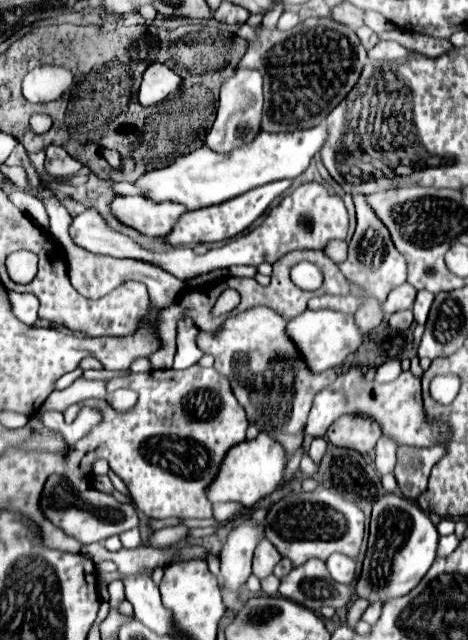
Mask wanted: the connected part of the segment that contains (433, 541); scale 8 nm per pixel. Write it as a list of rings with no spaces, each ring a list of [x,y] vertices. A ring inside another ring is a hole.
[[[392,493],[378,497],[372,509],[368,551],[362,563],[362,573],[354,585],[354,597],[366,599],[368,603],[386,603],[390,599],[408,595],[412,587],[416,587],[428,573],[428,567],[432,567],[436,559],[438,537],[436,525],[414,501]]]

